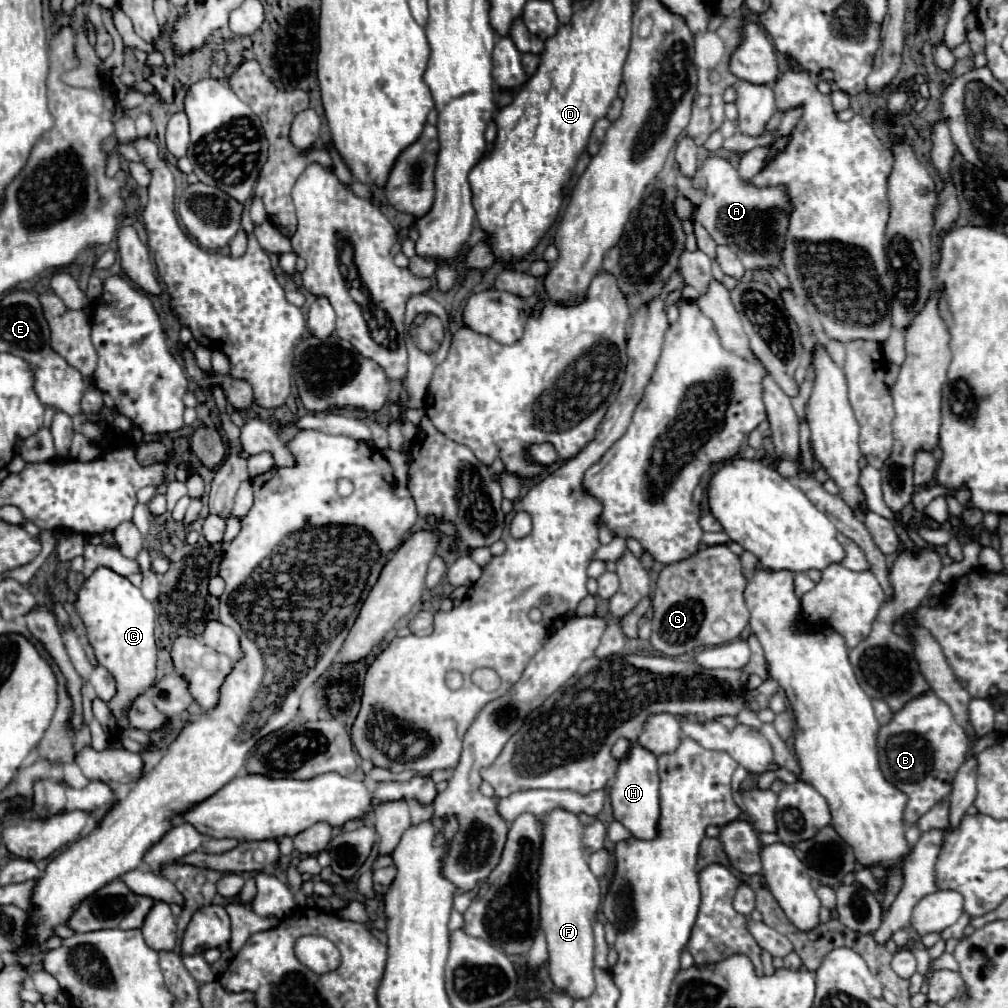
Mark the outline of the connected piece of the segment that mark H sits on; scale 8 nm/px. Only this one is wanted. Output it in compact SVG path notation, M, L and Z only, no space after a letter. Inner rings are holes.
M620 738L614 744L612 754L618 760L616 780L612 782L612 788L610 788L614 818L622 822L634 836L642 840L650 840L650 836L654 836L654 824L658 824L658 808L660 808L656 756L644 746L640 746L640 742L628 740L628 738Z

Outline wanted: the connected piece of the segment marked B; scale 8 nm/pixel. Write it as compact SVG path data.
M932 690L908 700L902 710L894 712L892 720L878 730L878 758L884 778L908 796L904 822L908 826L926 814L932 806L946 798L952 790L952 780L966 760L970 740L966 730L956 722L950 706Z

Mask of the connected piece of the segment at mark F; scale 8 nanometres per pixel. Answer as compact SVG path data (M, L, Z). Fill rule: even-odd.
M554 808L542 816L542 854L538 866L540 926L548 940L550 978L574 998L594 992L594 938L592 924L600 906L598 878L590 872L582 850L584 826L578 814Z

